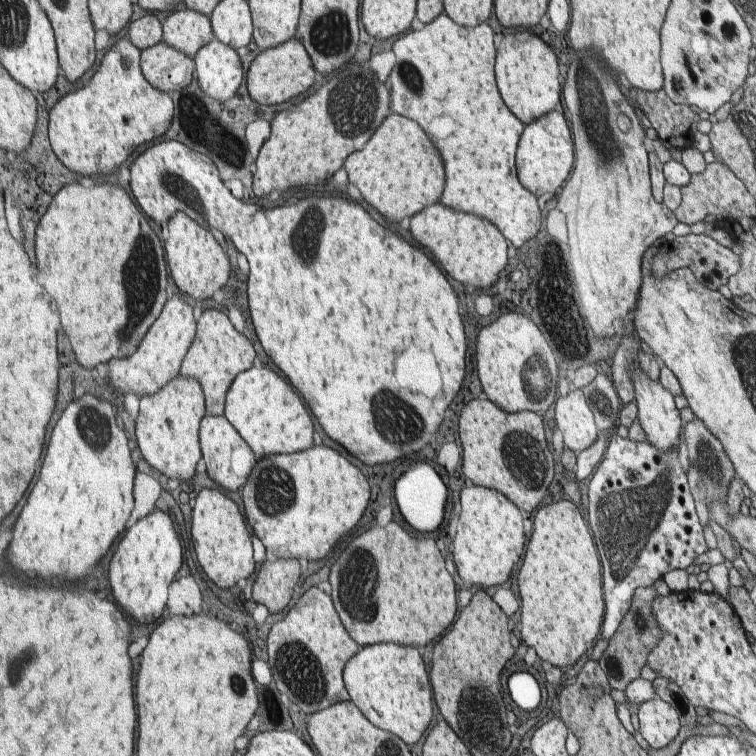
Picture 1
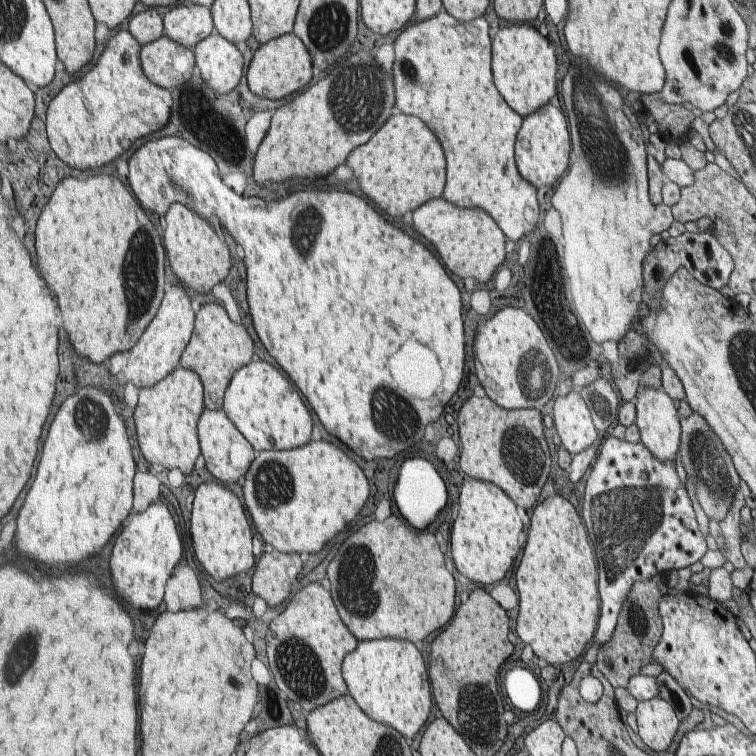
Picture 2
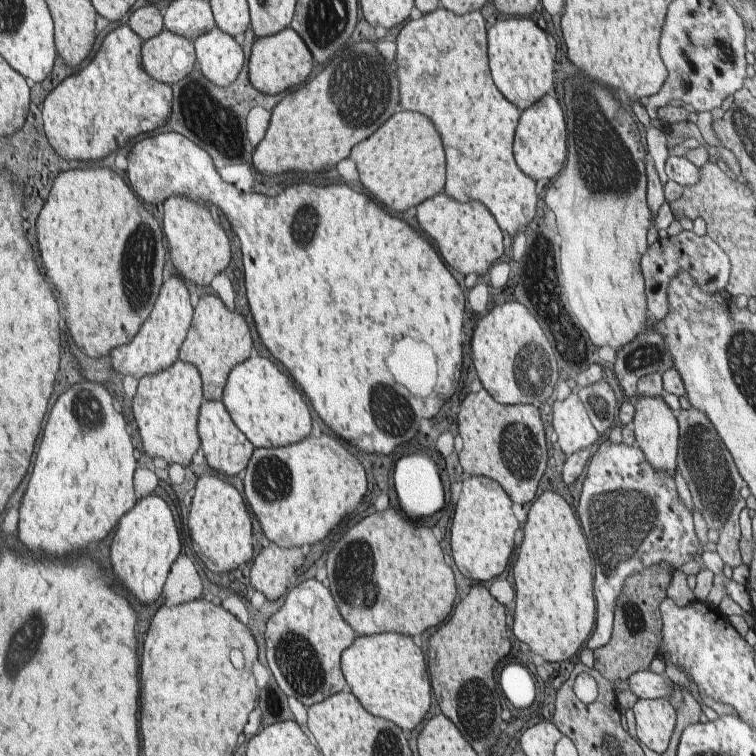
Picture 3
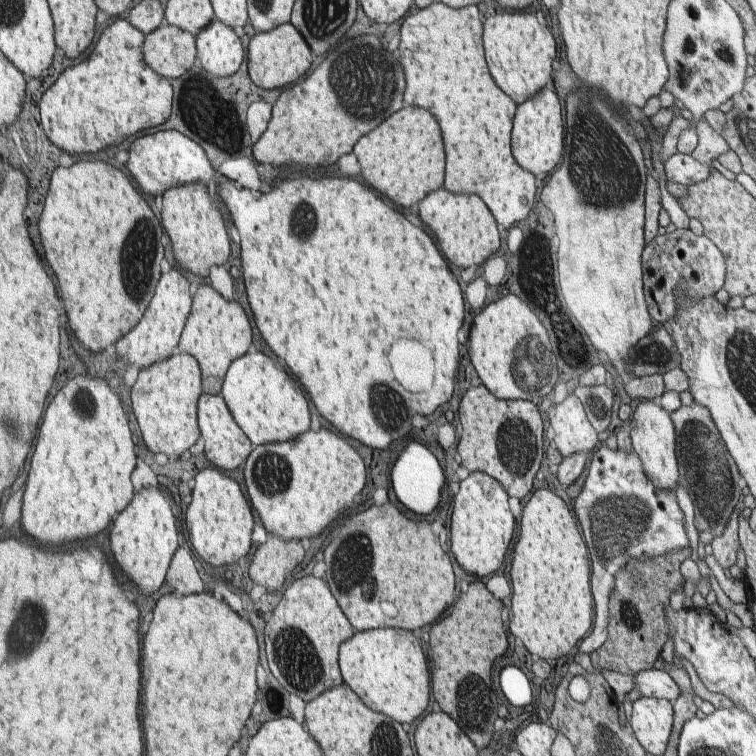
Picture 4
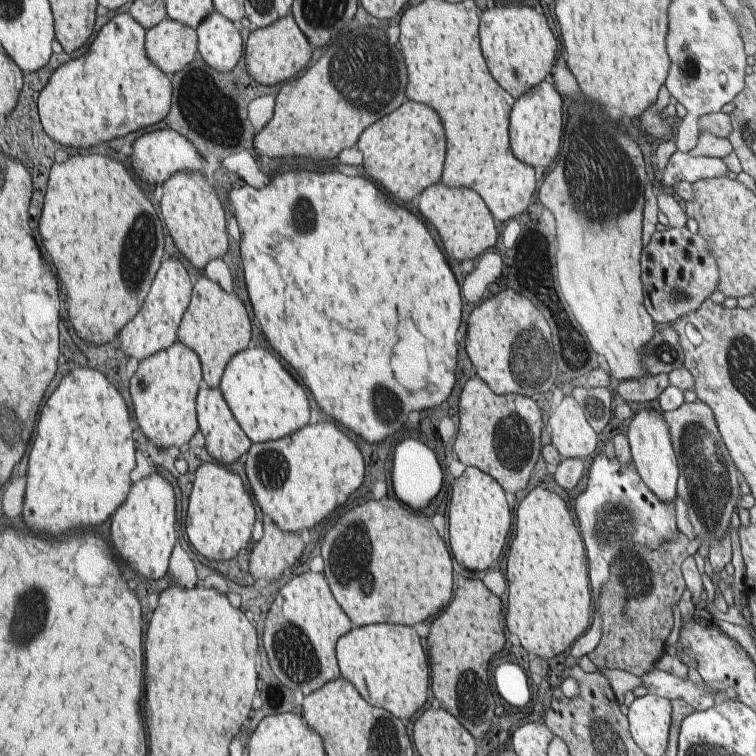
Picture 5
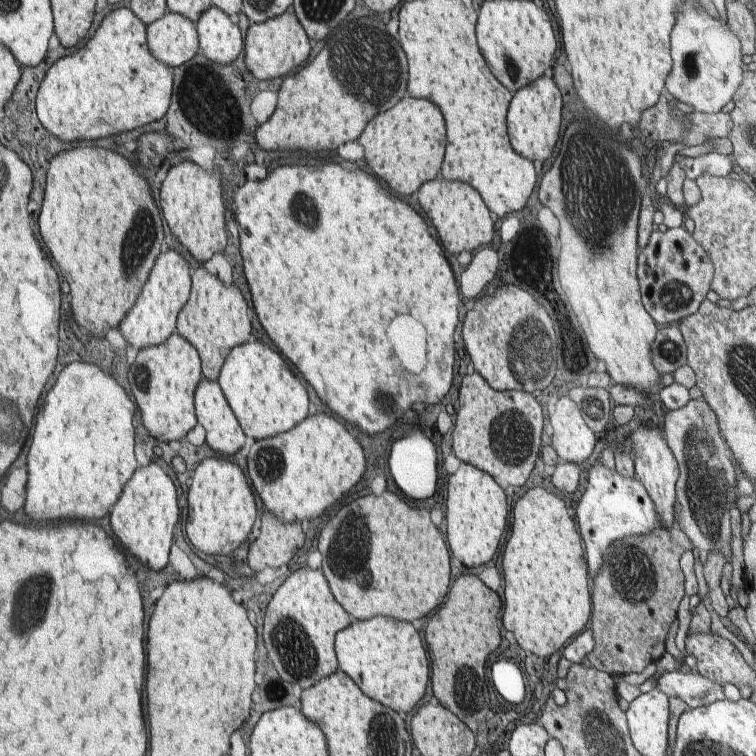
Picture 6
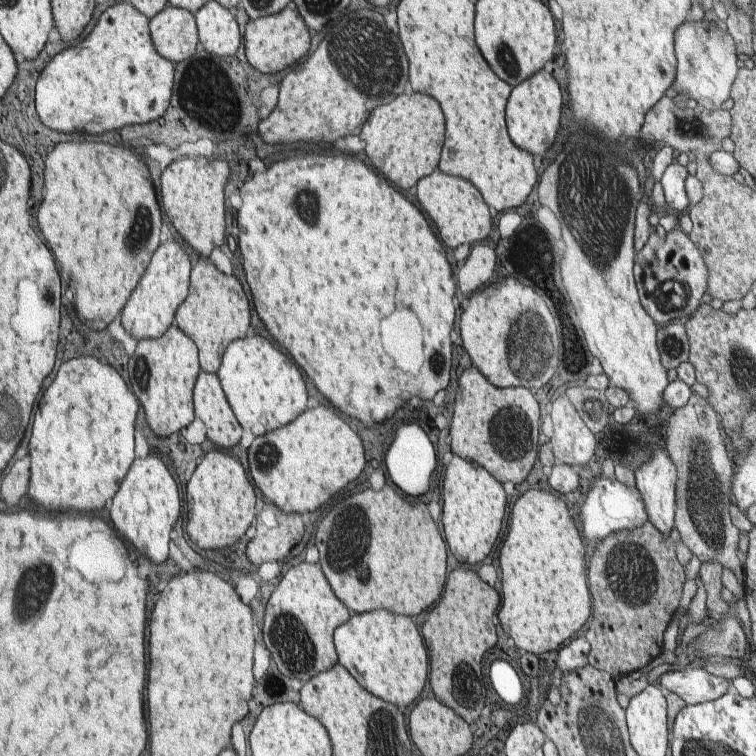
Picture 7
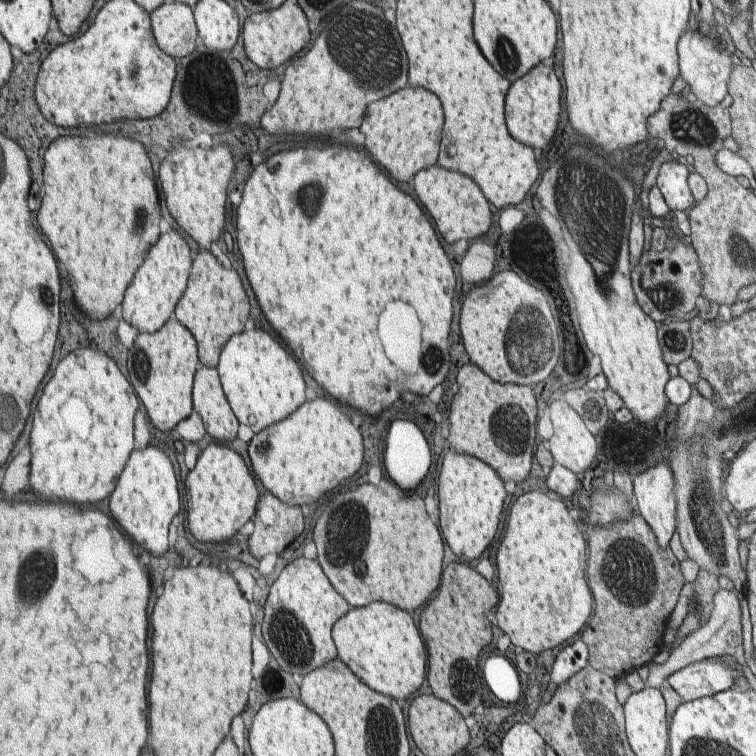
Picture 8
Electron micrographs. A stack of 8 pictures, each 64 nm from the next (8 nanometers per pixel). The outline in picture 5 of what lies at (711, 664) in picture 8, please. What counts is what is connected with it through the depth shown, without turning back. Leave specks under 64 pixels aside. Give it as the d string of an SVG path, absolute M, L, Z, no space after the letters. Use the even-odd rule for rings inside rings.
M656 668L644 673L641 679L642 688L646 688L650 695L664 697L668 700L682 698L696 711L705 711L715 705L712 693L716 691L706 684L696 686L689 679L682 680Z

